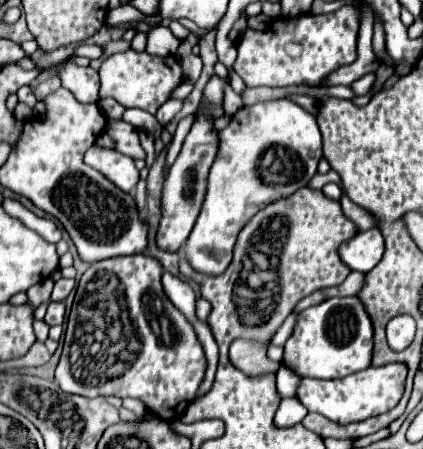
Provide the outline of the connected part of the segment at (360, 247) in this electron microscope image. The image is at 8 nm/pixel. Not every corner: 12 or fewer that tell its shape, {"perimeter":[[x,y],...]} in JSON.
{"perimeter":[[376,227],[358,231],[338,255],[350,271],[368,273],[384,255]]}

